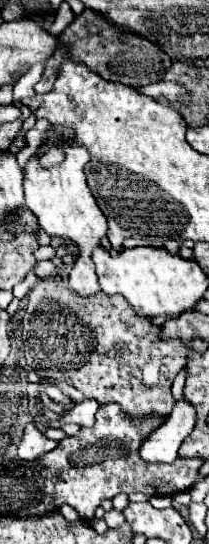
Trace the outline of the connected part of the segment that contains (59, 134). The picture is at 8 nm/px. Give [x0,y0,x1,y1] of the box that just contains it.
[24,129,108,297]

